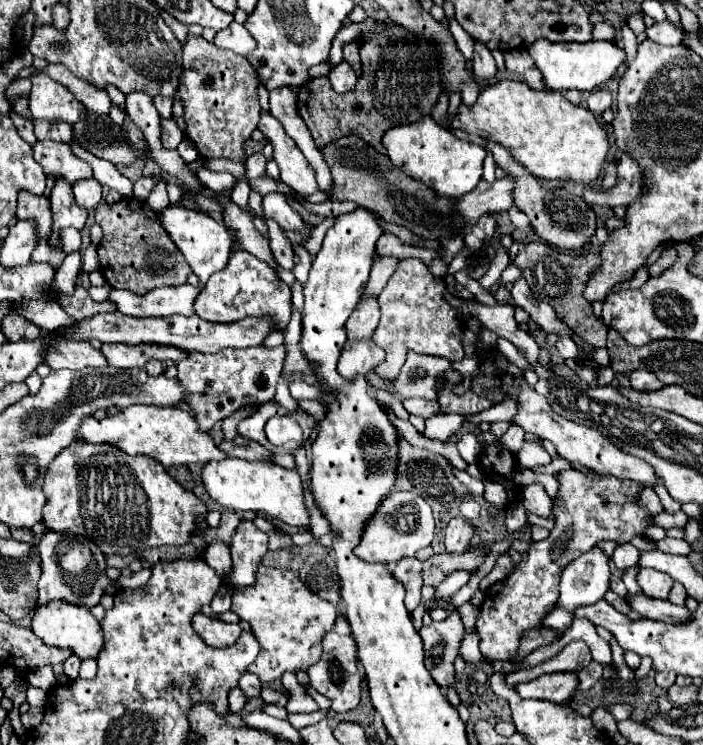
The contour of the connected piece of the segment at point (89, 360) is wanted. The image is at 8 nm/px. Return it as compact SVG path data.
M57 340L53 348L49 348L49 356L45 356L45 364L51 366L51 370L81 370L87 366L107 366L105 356L98 349L93 348L85 340Z

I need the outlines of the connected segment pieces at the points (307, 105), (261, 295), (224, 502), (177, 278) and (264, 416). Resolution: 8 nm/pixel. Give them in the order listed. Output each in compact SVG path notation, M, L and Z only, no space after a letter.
M389 24L385 32L365 36L359 54L363 74L353 92L327 94L323 90L323 78L309 78L309 82L299 88L297 108L311 130L317 148L323 148L341 136L353 134L377 152L385 154L385 148L381 146L383 134L389 128L419 122L431 112L443 92L439 48L433 40L413 36L413 32L397 24Z
M237 250L231 254L227 266L213 274L201 288L195 300L195 312L203 320L219 324L239 322L247 316L269 318L273 330L283 332L291 320L291 288L285 282L279 282L271 266L257 260L253 254L247 254L245 250Z
M225 458L219 462L209 462L201 470L201 480L207 494L221 504L225 510L251 510L267 512L291 526L309 526L309 514L303 504L301 478L295 470L285 470L271 462L261 460L241 460Z
M121 198L115 204L99 204L95 222L103 228L103 238L97 246L99 270L111 288L145 294L159 286L181 286L191 274L183 254L171 242L167 232L145 202L137 198Z
M273 400L265 402L253 416L249 416L249 418L245 418L245 420L239 422L239 426L237 426L239 434L245 436L245 438L249 438L249 440L255 440L261 446L269 448L271 452L275 452L275 446L265 436L265 424L275 414L287 414L287 410L281 408L281 406L277 406L277 402L273 402Z

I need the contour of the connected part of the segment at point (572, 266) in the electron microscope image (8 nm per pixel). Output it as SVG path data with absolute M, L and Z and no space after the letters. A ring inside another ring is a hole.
M531 242L519 250L519 254L513 258L513 264L521 268L533 296L551 304L563 324L567 324L587 344L595 348L605 348L609 326L603 322L603 318L593 314L591 302L587 302L583 296L587 280L597 268L601 268L601 258L597 254L567 254L543 242Z

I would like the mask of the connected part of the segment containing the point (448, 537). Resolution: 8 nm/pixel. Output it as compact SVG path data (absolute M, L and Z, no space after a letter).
M451 518L445 530L445 548L451 554L461 554L469 548L471 540L475 536L475 530L471 526L471 522L467 522L465 518Z

